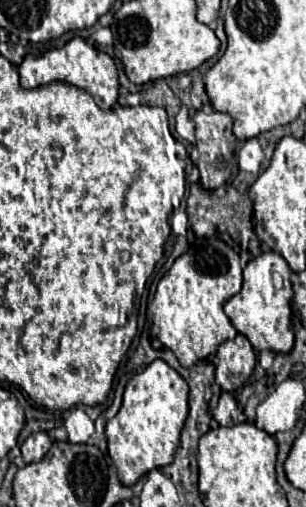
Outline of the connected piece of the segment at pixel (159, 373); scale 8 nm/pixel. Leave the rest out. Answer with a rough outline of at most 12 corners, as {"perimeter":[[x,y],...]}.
{"perimeter":[[163,359],[105,429],[123,485],[173,461],[189,387]]}

